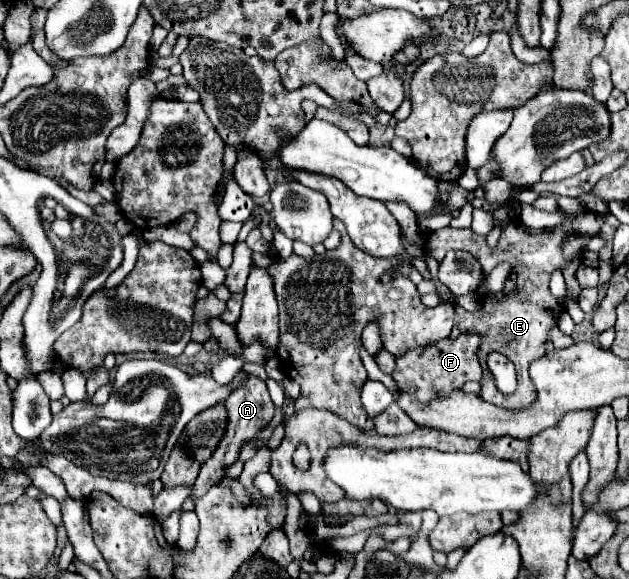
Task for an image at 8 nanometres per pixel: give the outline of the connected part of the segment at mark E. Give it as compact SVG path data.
M581 211L581 213L575 215L575 221L565 221L563 225L557 225L555 229L543 229L543 231L519 231L519 227L517 227L517 225L513 227L511 221L509 221L509 225L505 225L505 231L503 231L501 237L507 237L511 245L509 245L509 247L497 245L497 249L489 249L487 243L485 243L485 237L475 235L471 229L443 227L443 229L431 231L431 233L427 235L427 253L433 255L437 261L441 261L447 251L451 251L451 249L457 251L457 249L459 249L459 251L469 251L469 253L483 265L485 275L487 275L499 261L517 261L517 263L523 265L521 271L519 271L519 269L513 269L511 275L507 277L505 289L501 291L501 295L505 295L503 301L483 303L483 307L481 307L479 311L475 311L475 313L455 313L455 325L453 325L451 337L457 337L457 335L461 335L463 331L475 331L475 333L479 333L479 335L483 337L481 349L479 349L479 357L487 357L489 351L497 351L497 353L503 353L503 355L515 365L515 369L517 369L517 383L519 383L519 385L517 385L517 391L511 393L511 395L505 395L505 393L499 393L499 389L495 389L495 379L491 377L491 371L487 369L487 363L481 363L481 365L483 365L483 379L481 379L481 393L479 393L479 397L483 397L485 401L489 401L489 403L493 403L493 405L497 405L497 407L503 407L503 409L521 409L521 407L527 407L527 405L533 405L533 403L535 403L535 385L533 385L533 381L531 381L531 377L529 377L529 365L531 365L529 357L531 357L531 353L539 353L539 351L533 351L533 349L537 349L537 343L545 343L545 335L549 333L549 329L551 329L553 325L557 325L559 315L565 311L565 305L567 305L567 297L565 297L565 299L555 299L555 297L549 293L549 277L551 277L551 273L553 273L555 269L563 269L563 275L565 275L565 281L567 281L567 289L573 291L575 297L579 295L579 283L577 283L577 279L575 279L575 271L577 271L577 267L581 265L581 259L575 259L575 261L571 261L571 263L565 261L565 257L563 257L563 253L561 253L561 239L563 239L563 235L565 235L567 231L571 231L571 229L573 229L573 231L579 231L579 233L599 233L601 223L603 223L601 215L595 215L595 213L591 213L591 211Z

